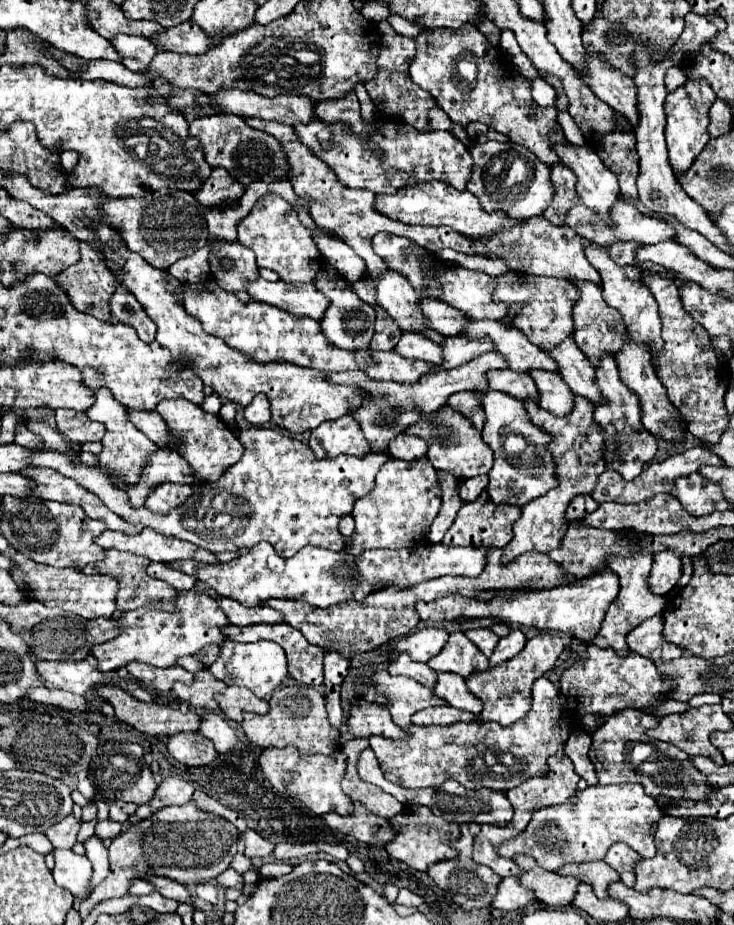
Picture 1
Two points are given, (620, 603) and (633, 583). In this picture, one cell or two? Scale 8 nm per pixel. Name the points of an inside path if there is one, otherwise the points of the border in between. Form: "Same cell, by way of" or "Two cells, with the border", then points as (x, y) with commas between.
Same cell, by way of (626, 594)

